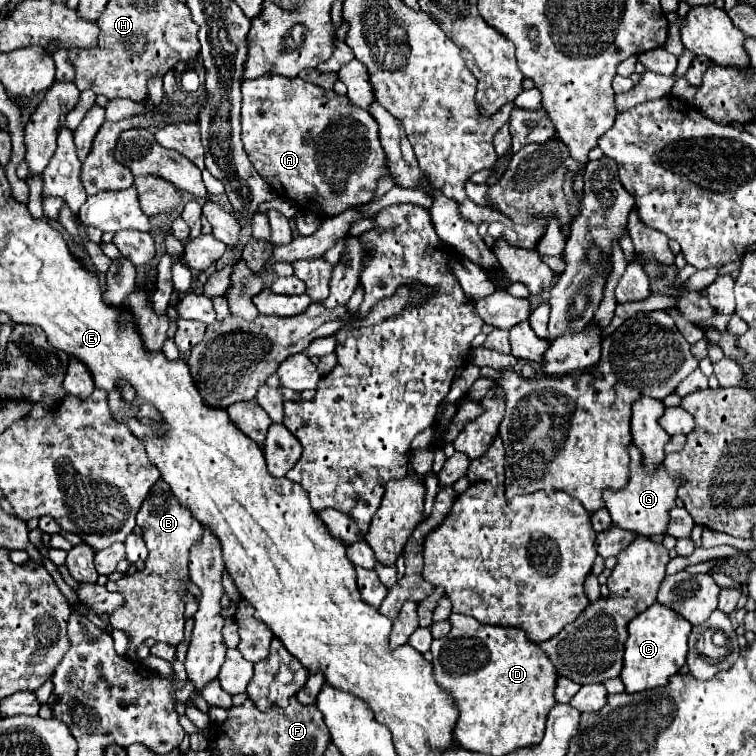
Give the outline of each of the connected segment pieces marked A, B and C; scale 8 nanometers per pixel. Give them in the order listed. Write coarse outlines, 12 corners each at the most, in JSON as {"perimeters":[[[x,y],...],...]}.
{"perimeters":[[[278,74],[242,82],[258,174],[328,218],[384,176],[378,124]],[[162,478],[136,522],[150,556],[106,584],[130,636],[182,644],[190,546],[202,524]],[[662,604],[628,624],[626,692],[666,686],[692,624]]]}

